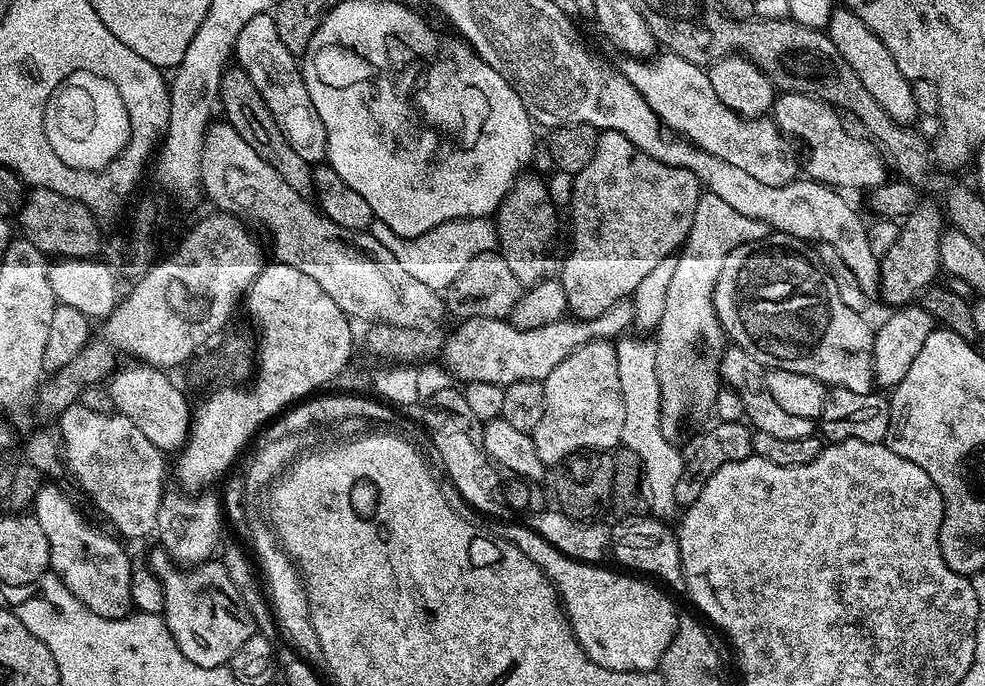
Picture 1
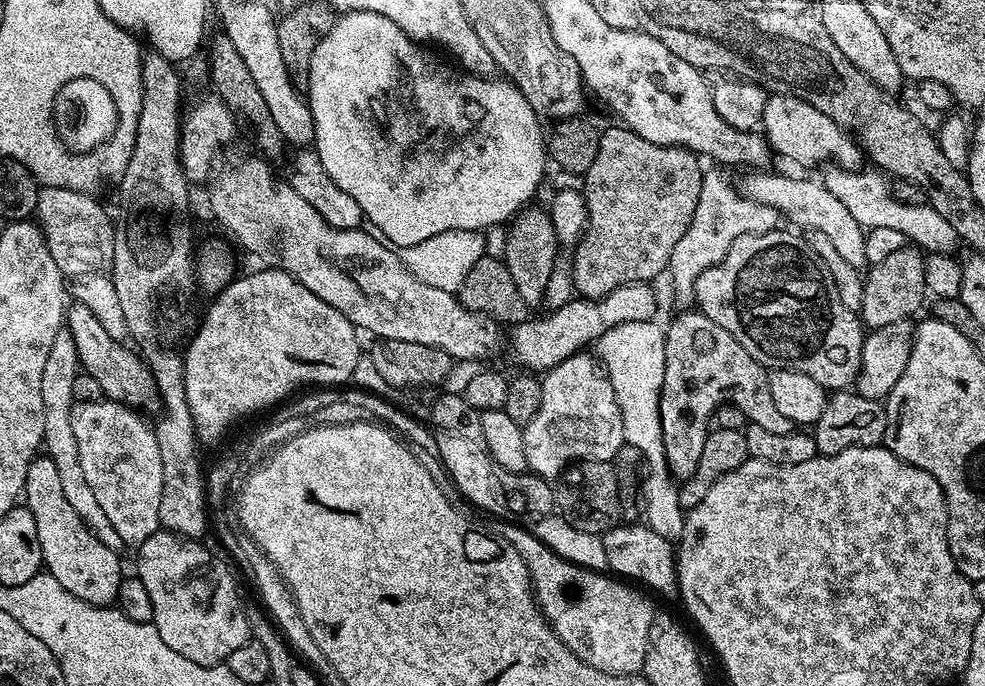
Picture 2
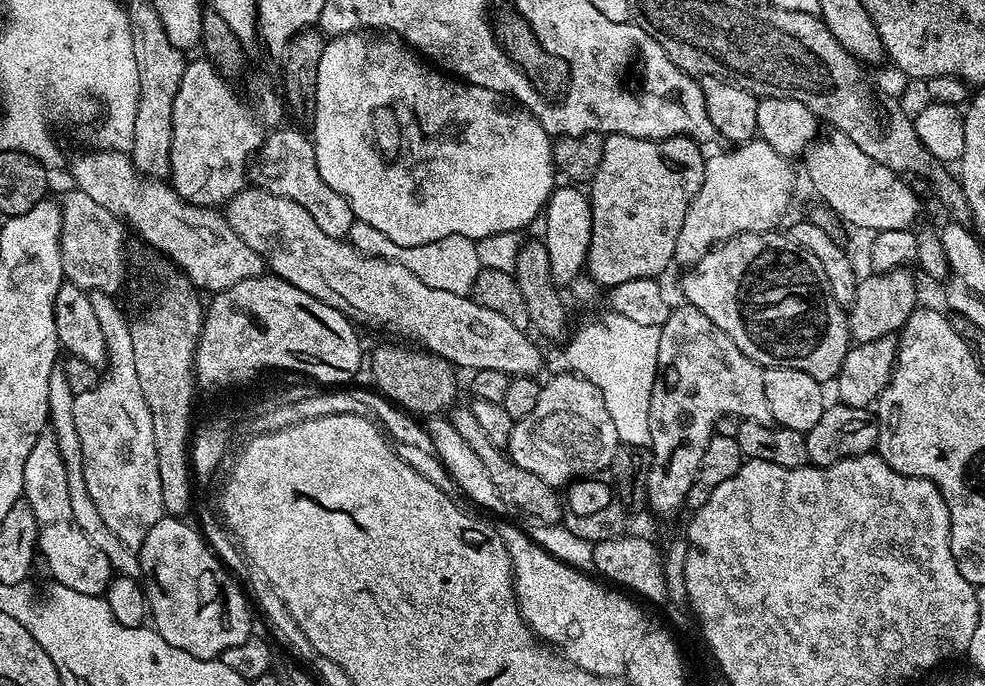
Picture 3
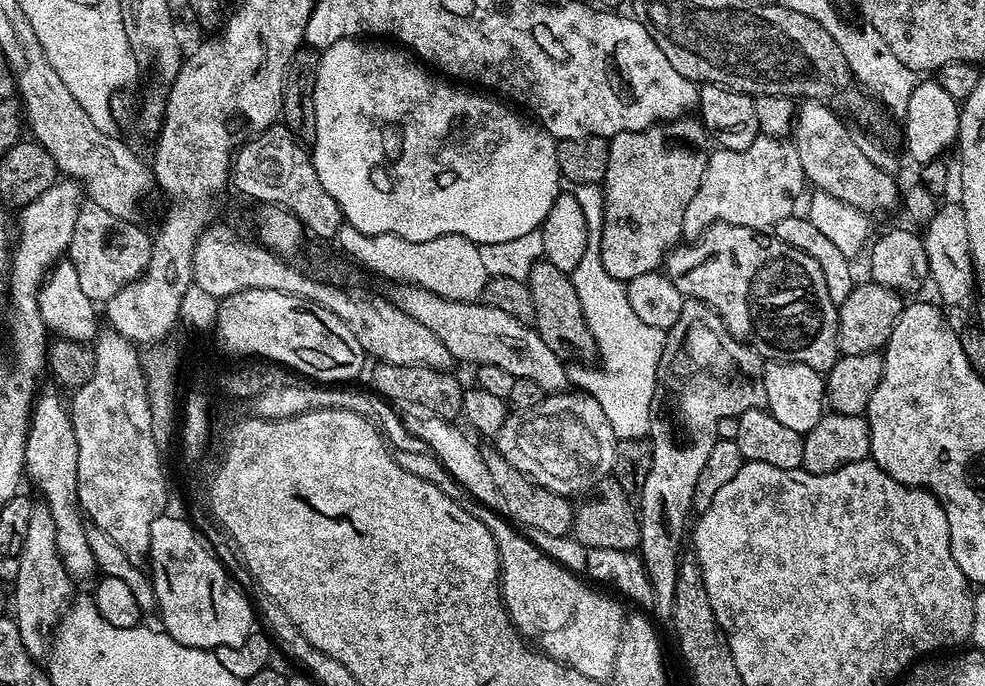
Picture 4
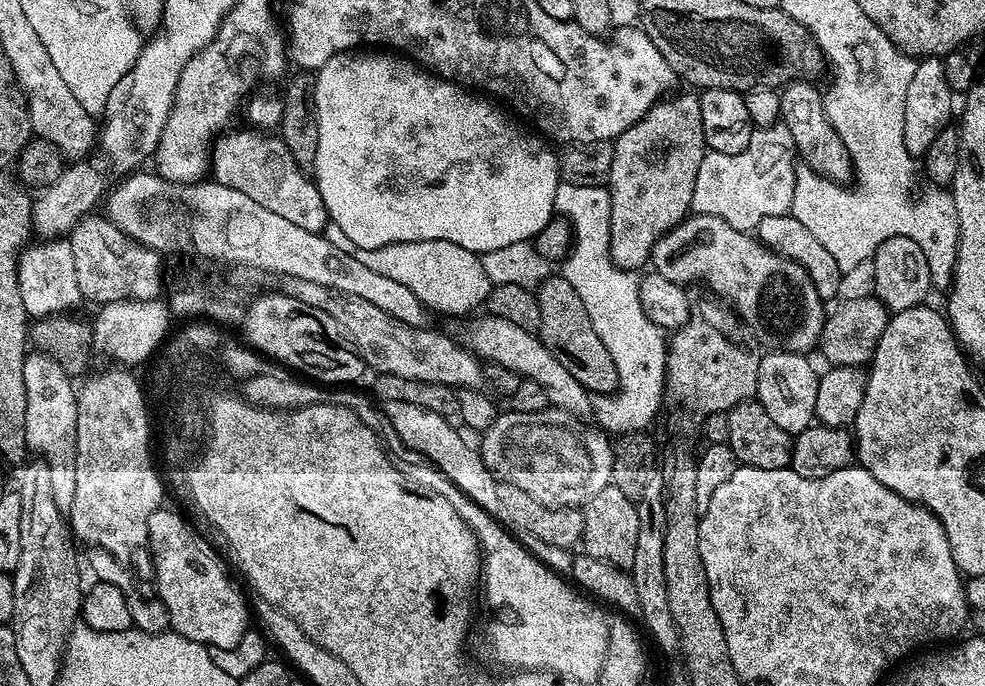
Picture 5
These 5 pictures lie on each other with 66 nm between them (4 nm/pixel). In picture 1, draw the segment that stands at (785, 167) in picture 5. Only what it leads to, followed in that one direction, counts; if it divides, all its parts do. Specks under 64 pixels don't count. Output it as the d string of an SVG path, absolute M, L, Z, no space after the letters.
M711 194L701 195L698 210L694 214L694 226L690 226L690 234L684 241L676 256L674 275L670 281L670 290L666 292L666 311L662 314L662 322L654 333L656 361L658 362L658 386L660 387L660 423L664 431L672 434L691 412L708 412L713 407L715 398L722 389L720 361L722 349L726 344L724 327L720 324L718 314L714 310L712 295L718 282L718 274L722 274L722 266L726 258L738 246L746 242L761 240L768 235L770 229L765 220L748 218L740 214L722 198Z

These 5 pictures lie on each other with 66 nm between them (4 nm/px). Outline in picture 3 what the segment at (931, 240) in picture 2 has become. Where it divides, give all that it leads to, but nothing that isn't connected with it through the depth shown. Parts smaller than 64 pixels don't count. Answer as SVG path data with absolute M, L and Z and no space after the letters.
M834 130L830 134L815 139L802 158L813 190L828 203L829 210L856 228L869 228L872 234L882 230L911 229L912 220L919 218L922 205L911 183L882 166L882 162L874 162L874 158L862 154L844 133Z

